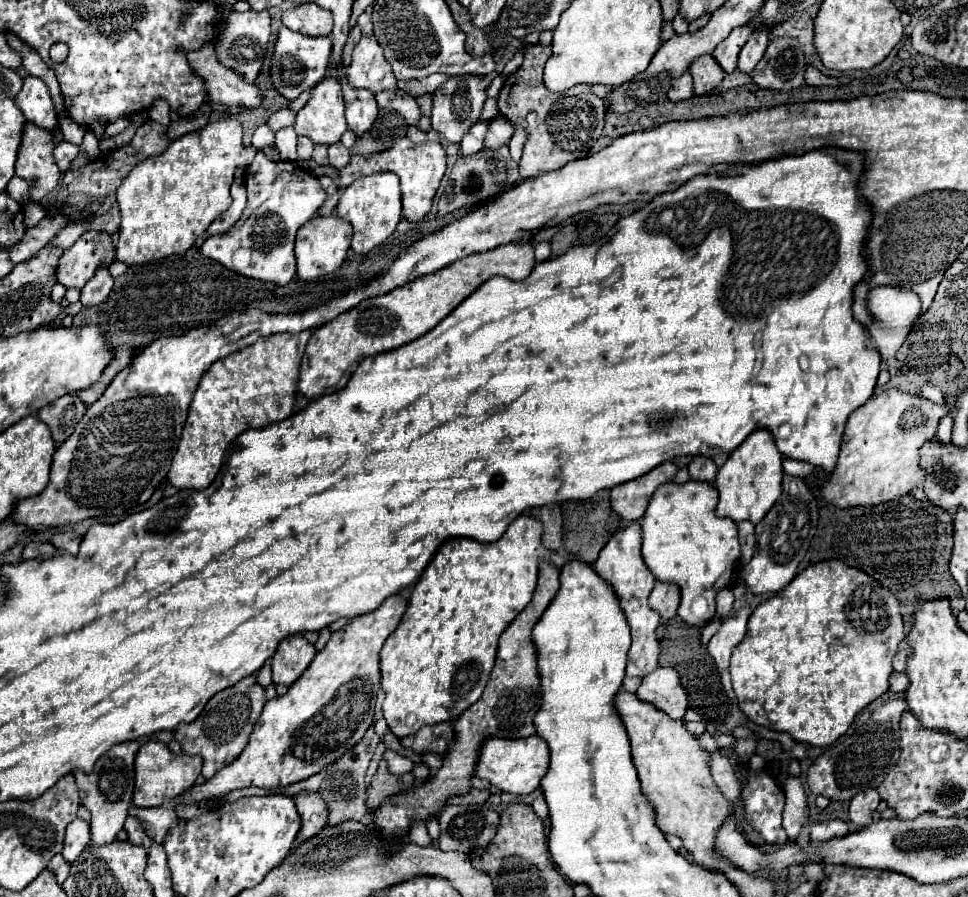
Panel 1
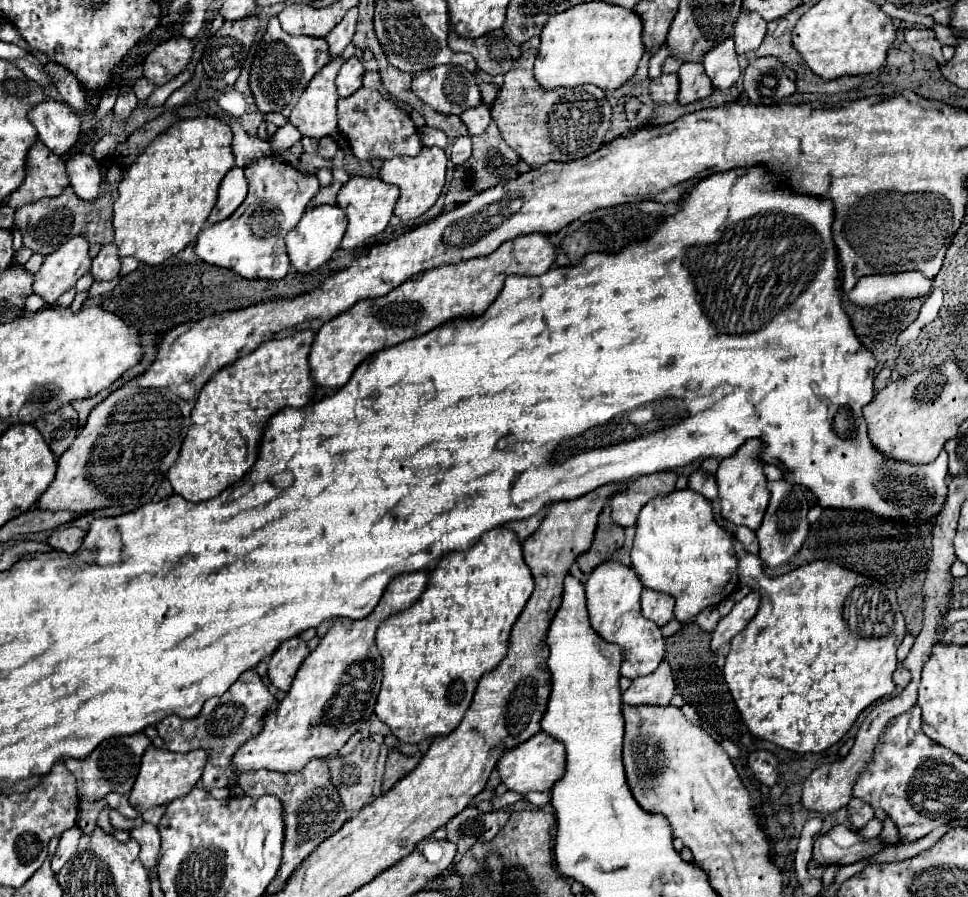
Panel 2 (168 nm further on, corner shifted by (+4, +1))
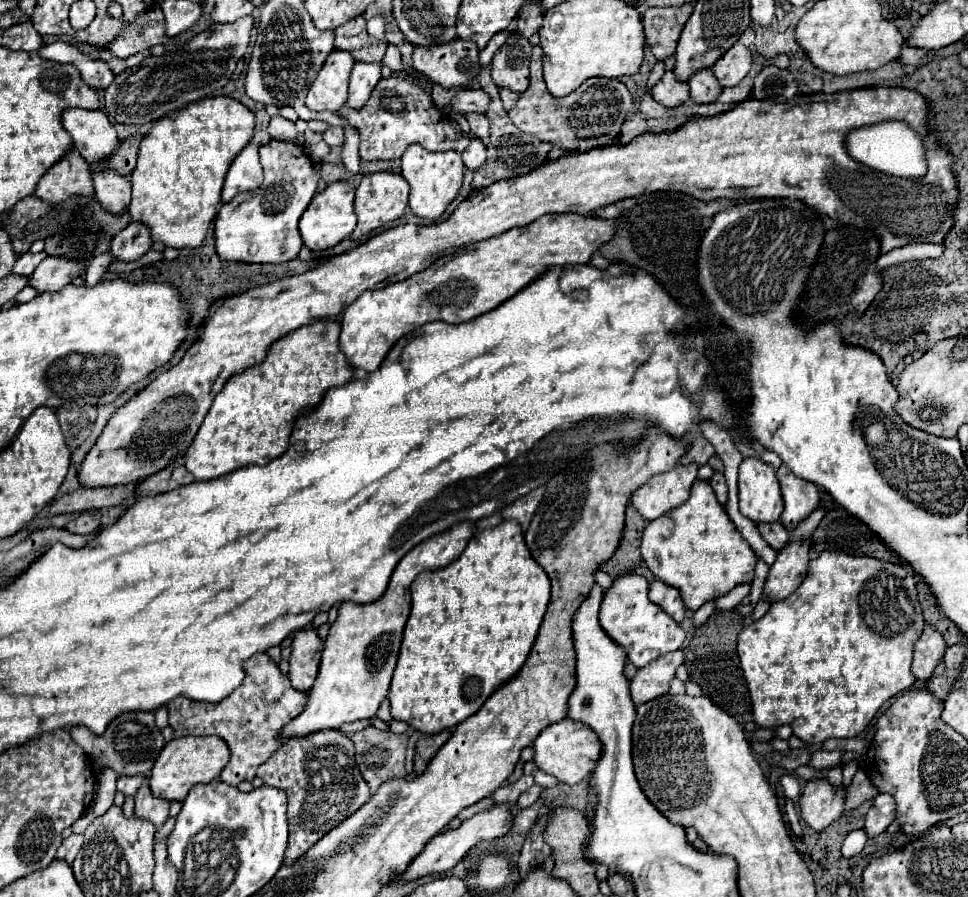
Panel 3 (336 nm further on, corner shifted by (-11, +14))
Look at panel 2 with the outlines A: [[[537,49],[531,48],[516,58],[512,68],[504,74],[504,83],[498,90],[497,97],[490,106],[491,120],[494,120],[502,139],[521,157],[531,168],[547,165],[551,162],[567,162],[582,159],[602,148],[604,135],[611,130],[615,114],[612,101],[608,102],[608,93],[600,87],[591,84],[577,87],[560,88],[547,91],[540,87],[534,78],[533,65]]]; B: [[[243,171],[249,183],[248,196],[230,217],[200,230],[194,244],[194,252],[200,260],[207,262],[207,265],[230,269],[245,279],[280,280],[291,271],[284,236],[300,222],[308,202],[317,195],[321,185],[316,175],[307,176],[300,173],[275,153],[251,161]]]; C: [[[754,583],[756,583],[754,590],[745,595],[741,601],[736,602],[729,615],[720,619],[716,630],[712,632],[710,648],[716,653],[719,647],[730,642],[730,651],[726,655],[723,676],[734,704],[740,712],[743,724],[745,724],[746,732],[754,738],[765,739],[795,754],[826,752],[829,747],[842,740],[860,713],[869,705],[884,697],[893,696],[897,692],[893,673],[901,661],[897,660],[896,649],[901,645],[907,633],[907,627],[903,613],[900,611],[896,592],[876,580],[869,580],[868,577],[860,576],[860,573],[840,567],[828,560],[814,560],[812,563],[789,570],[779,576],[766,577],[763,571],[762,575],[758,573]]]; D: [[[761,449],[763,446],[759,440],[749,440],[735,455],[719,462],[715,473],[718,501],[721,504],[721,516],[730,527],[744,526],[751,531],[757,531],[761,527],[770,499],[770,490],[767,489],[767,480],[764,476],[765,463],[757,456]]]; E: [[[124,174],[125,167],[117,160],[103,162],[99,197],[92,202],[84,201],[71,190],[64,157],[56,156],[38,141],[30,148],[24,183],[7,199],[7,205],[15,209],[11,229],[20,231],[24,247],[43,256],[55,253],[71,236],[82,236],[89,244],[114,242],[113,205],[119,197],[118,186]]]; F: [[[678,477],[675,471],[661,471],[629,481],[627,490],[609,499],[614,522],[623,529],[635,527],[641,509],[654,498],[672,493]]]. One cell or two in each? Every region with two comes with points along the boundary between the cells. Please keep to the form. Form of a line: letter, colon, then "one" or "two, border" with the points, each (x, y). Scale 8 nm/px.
A: one
B: one
C: two, border (754, 590), (760, 595), (760, 604), (757, 611), (730, 642)
D: one
E: two, border (69, 186), (58, 196), (39, 198), (19, 206), (15, 210)
F: one

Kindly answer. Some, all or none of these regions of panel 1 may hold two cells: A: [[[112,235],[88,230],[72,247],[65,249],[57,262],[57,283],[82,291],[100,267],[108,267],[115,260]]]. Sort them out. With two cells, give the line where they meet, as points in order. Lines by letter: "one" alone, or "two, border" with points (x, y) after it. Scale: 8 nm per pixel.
A: one

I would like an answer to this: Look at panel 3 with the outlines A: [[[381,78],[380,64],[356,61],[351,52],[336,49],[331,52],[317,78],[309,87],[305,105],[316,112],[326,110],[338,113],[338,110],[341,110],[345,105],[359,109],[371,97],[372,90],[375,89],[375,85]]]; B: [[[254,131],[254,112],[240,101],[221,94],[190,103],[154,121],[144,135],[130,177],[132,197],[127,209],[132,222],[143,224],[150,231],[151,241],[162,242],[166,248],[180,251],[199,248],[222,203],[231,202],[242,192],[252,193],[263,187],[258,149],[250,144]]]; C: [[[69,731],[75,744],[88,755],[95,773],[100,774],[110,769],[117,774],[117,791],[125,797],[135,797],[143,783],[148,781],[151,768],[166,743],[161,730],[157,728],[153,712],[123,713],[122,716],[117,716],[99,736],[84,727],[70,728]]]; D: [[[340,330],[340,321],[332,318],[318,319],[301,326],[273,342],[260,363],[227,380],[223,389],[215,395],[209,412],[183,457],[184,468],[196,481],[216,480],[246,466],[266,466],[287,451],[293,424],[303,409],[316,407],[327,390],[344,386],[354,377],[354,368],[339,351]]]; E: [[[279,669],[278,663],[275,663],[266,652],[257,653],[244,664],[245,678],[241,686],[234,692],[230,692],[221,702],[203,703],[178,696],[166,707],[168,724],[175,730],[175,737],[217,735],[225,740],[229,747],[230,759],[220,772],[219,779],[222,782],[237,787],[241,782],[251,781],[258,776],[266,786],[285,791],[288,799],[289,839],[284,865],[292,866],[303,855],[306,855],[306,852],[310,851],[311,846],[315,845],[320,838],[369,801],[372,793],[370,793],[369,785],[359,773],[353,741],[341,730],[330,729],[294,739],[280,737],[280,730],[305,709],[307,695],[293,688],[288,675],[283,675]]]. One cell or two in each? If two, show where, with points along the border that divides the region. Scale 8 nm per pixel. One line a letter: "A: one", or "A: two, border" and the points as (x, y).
A: two, border (356, 61), (349, 72), (346, 105)
B: two, border (249, 144), (231, 161), (227, 168), (220, 194), (222, 202)
C: two, border (147, 775), (120, 775), (118, 777)
D: one
E: two, border (284, 739), (283, 743), (255, 771), (256, 775)

